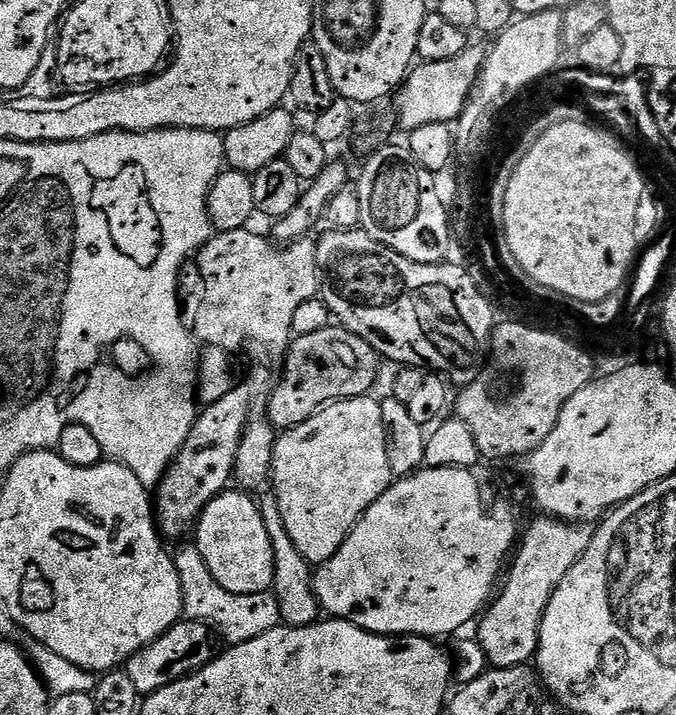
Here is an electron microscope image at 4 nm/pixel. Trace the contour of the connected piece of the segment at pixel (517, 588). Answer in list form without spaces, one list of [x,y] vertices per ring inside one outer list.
[[[543,514],[537,517],[525,532],[523,529],[506,579],[479,621],[484,631],[484,652],[489,656],[492,668],[519,668],[535,657],[540,649],[540,627],[546,606],[550,606],[550,598],[554,590],[558,590],[558,582],[570,574],[570,566],[586,554],[592,541],[593,529],[587,523],[558,520],[555,516]]]

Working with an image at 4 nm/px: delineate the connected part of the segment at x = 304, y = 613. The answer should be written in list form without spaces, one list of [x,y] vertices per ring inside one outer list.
[[[265,491],[259,497],[258,503],[262,518],[266,522],[266,534],[270,534],[270,542],[274,550],[274,582],[271,591],[280,607],[281,621],[293,628],[315,624],[321,619],[322,609],[312,585],[313,565],[309,564],[306,558],[302,558],[302,554],[298,554],[298,546],[294,546],[290,534],[286,534],[286,522],[282,522],[282,510],[278,506],[275,491]]]

